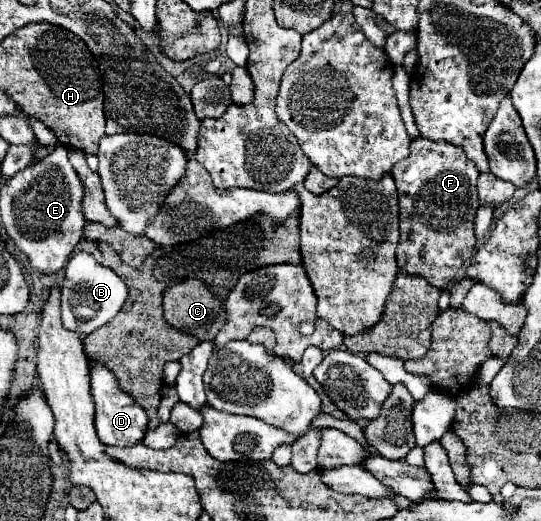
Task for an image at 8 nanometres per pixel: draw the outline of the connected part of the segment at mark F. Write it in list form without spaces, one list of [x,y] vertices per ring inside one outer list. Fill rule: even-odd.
[[[418,136],[410,144],[410,156],[400,160],[392,168],[392,174],[400,200],[398,268],[426,278],[436,288],[446,288],[476,246],[474,218],[480,206],[476,190],[480,172],[460,146],[430,142]]]

